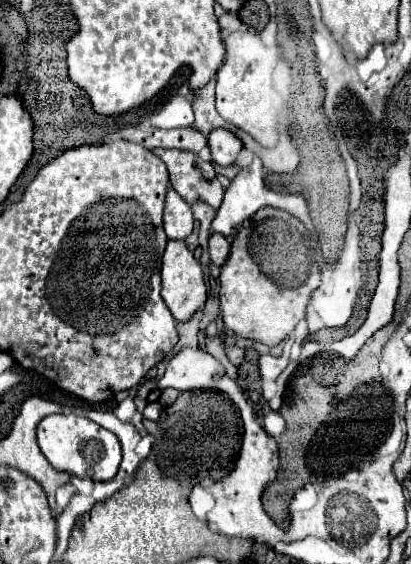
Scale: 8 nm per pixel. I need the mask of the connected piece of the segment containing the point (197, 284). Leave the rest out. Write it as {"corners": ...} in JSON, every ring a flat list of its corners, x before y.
{"corners":[[169,241,167,249,163,253,163,265,161,265,161,279,163,279,163,289,161,297,167,303,171,315,175,317,177,323,187,323,197,309,201,309,207,301,207,283,203,277,203,269,199,267,197,259,193,253,187,249,183,241]]}

